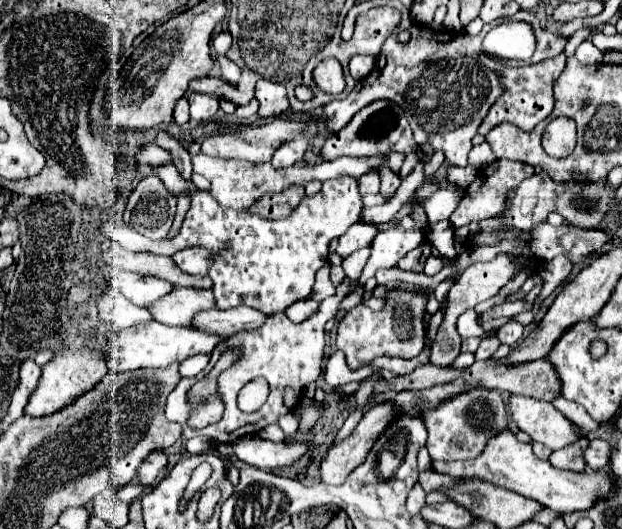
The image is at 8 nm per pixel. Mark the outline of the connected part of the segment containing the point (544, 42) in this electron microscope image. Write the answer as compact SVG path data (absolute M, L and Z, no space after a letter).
M539 25L533 27L533 33L535 33L535 39L537 39L537 45L535 45L535 53L531 55L531 59L527 63L539 63L547 57L555 57L563 51L565 47L565 39L555 35L555 33L549 33L545 29L541 29Z

